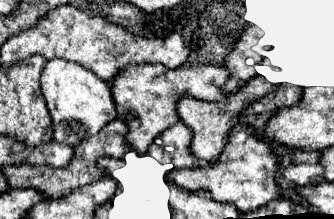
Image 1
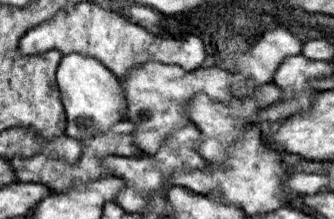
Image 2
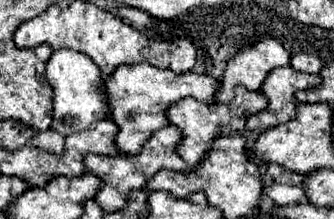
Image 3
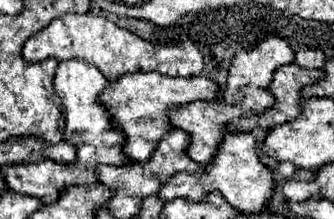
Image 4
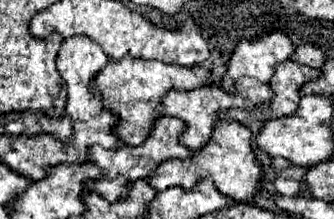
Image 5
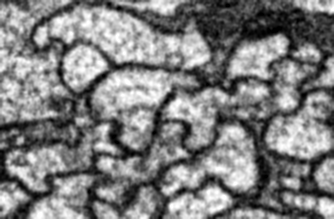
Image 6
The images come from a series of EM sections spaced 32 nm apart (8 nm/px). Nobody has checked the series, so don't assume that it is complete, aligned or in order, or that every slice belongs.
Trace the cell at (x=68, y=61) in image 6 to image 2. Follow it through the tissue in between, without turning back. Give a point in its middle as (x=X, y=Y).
(x=94, y=97)

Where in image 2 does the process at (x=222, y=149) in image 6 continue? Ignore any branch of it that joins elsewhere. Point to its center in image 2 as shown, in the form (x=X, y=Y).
(x=252, y=178)

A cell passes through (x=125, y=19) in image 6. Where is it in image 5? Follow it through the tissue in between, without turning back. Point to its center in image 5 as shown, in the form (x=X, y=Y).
(x=122, y=33)

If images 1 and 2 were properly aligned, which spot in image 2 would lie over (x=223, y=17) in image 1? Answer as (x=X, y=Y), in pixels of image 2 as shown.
(x=243, y=23)

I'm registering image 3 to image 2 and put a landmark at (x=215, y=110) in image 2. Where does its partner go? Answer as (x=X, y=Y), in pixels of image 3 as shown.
(x=203, y=116)

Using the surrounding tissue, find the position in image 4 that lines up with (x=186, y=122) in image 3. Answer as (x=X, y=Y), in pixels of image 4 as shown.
(x=199, y=127)

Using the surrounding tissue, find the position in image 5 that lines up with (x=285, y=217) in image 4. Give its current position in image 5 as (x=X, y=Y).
(x=278, y=213)

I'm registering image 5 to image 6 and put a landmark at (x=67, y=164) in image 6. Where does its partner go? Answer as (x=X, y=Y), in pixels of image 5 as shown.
(x=57, y=152)

